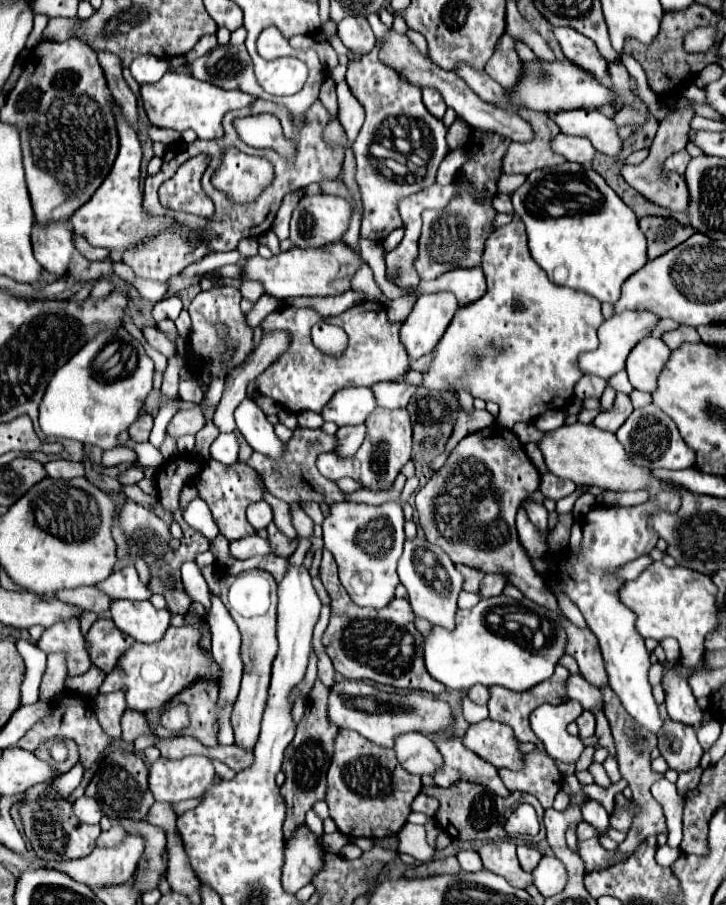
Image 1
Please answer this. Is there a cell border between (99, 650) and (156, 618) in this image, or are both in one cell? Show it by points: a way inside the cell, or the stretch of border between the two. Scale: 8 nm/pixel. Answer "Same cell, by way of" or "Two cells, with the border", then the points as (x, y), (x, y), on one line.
Two cells, with the border (109, 617), (121, 631), (130, 635), (136, 642)

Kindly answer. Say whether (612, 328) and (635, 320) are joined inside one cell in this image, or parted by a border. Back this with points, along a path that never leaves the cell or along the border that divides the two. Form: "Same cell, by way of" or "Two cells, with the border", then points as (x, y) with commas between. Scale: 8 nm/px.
Same cell, by way of (625, 328)

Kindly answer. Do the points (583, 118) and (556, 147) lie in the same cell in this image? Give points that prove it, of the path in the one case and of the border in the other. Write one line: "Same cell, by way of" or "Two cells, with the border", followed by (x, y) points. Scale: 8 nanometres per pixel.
Two cells, with the border (560, 132), (565, 133), (565, 135), (587, 138), (592, 143), (592, 146), (596, 149), (596, 151)

